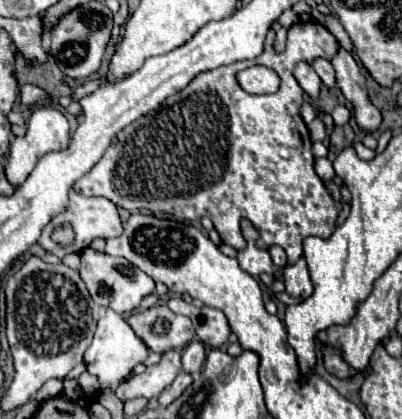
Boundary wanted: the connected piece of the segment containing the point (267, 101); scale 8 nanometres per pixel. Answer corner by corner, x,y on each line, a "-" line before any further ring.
298,21
298,23
294,23
294,25
288,29
288,43
286,43
286,51
284,51
284,53
276,53
276,51
272,49
272,43
274,43
274,31
270,29
268,35
266,35
266,43
264,43
264,55
260,55
256,61
260,61
262,65
274,69
274,71
280,75
282,85
280,85
280,91
278,91
278,93
274,93
274,95
248,95
248,93
238,85
236,73
238,73
240,69
246,69
246,67
256,65
256,61
238,61
238,63
232,63
232,65
224,65
224,67
206,71
206,73
198,75
198,77
196,77
188,87
184,87
180,93
170,95
170,97
168,97
156,111
152,111
148,117
144,115
144,117
136,119
134,123
130,123
124,131
120,131
120,133
116,135
116,139
110,143
110,147
106,149
104,157
102,157
84,177
80,177
80,179
76,181
74,189
80,191
82,195
100,195
100,197
106,197
106,199
110,199
114,205
124,207
124,209
148,209
148,211
152,211
152,213
160,211
160,213
176,215
178,219
186,219
186,221
196,221
196,217
204,217
204,215
208,213
208,217
212,219
212,223
214,223
214,227
216,227
220,239
222,239
226,245
230,245
230,247
234,247
234,249
238,249
238,251
246,247
246,241
244,241
244,237
242,237
242,233
240,233
240,219
246,217
246,219
250,219
250,221
254,223
254,227
260,231
260,239
256,241
256,247
258,247
258,249
269,249
272,245
284,247
284,251
286,251
286,255
288,255
288,265
294,264
300,256
303,256
302,243
306,237
316,235
316,237
328,239
328,237
332,235
334,227
336,227
336,217
338,217
338,213
340,213
340,209
342,209
342,203
340,203
340,201
334,201
334,199
330,197
330,193
328,193
328,189
324,187
322,179
320,179
320,177
316,175
316,171
314,171
314,157
312,157
310,133
308,133
308,127
304,125
304,121
302,121
302,117
300,117
300,107
302,107
302,103
304,103
304,101
302,101
302,89
300,89
300,85
296,83
296,79
294,79
294,75
292,75
292,69
294,69
296,63
300,63
300,61
312,63
312,61
318,59
318,57
330,61
330,59
336,55
336,51
340,49
340,43
336,41
336,37
334,37
324,25
320,25
320,23
316,23
316,21

